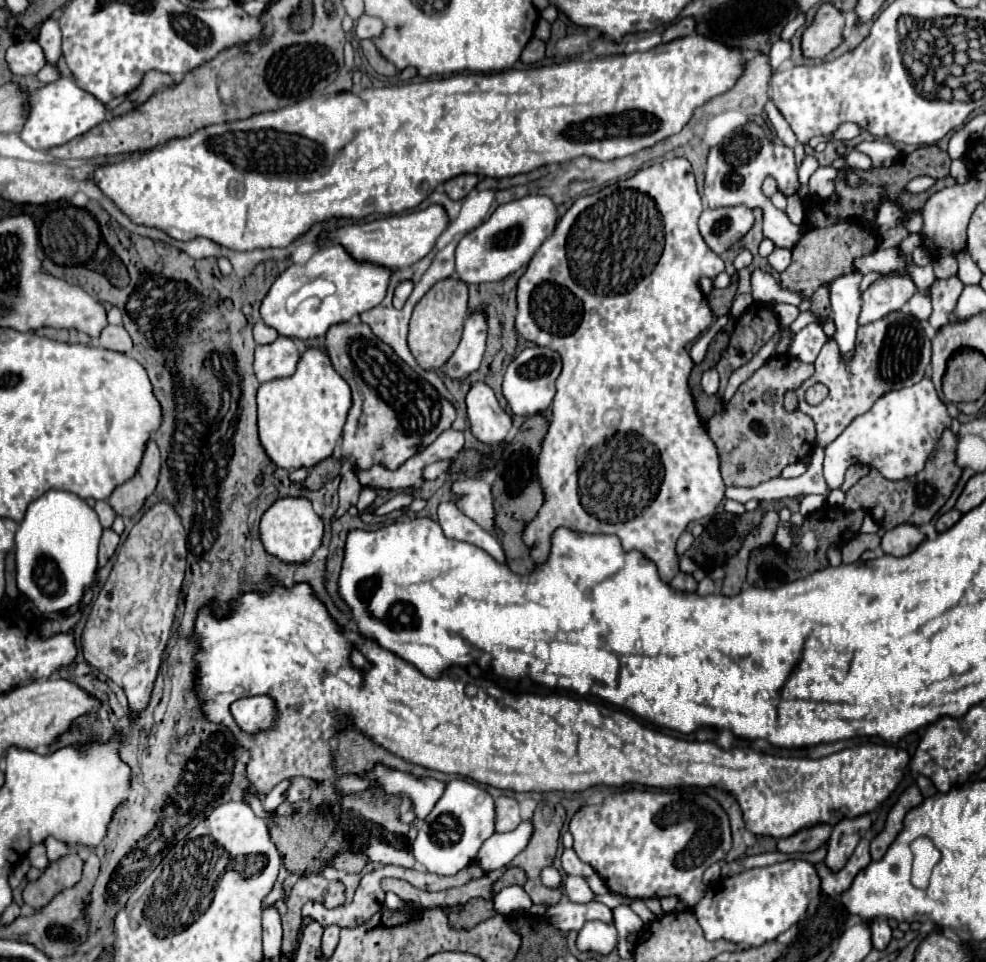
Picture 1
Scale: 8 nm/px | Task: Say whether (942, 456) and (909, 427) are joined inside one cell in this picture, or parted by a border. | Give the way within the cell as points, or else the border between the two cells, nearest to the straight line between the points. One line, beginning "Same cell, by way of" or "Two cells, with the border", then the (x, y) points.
Two cells, with the border (871, 467), (879, 470), (887, 480), (897, 481), (910, 478), (912, 475), (923, 470), (927, 460), (933, 453), (940, 435), (947, 428), (950, 428)

